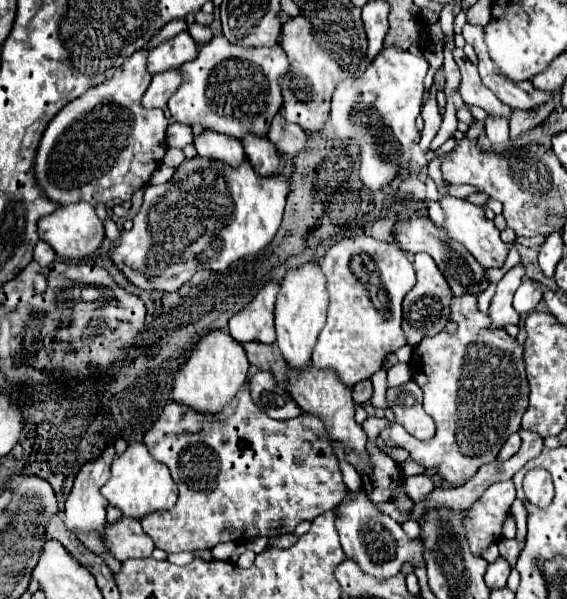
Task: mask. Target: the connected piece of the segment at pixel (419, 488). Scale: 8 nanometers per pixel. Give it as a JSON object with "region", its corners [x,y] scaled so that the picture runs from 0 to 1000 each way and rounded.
{"region":[[[744,791],[744,795],[720,795],[713,801],[713,818],[723,828],[723,835],[748,838],[755,831],[755,825],[765,818],[765,805],[751,791]]]}

